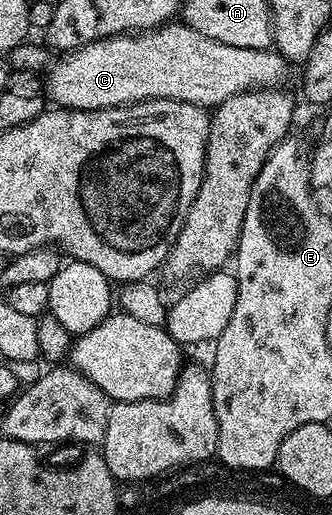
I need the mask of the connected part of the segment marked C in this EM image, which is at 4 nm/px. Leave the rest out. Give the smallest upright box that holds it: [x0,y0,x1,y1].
[46,21,290,111]

